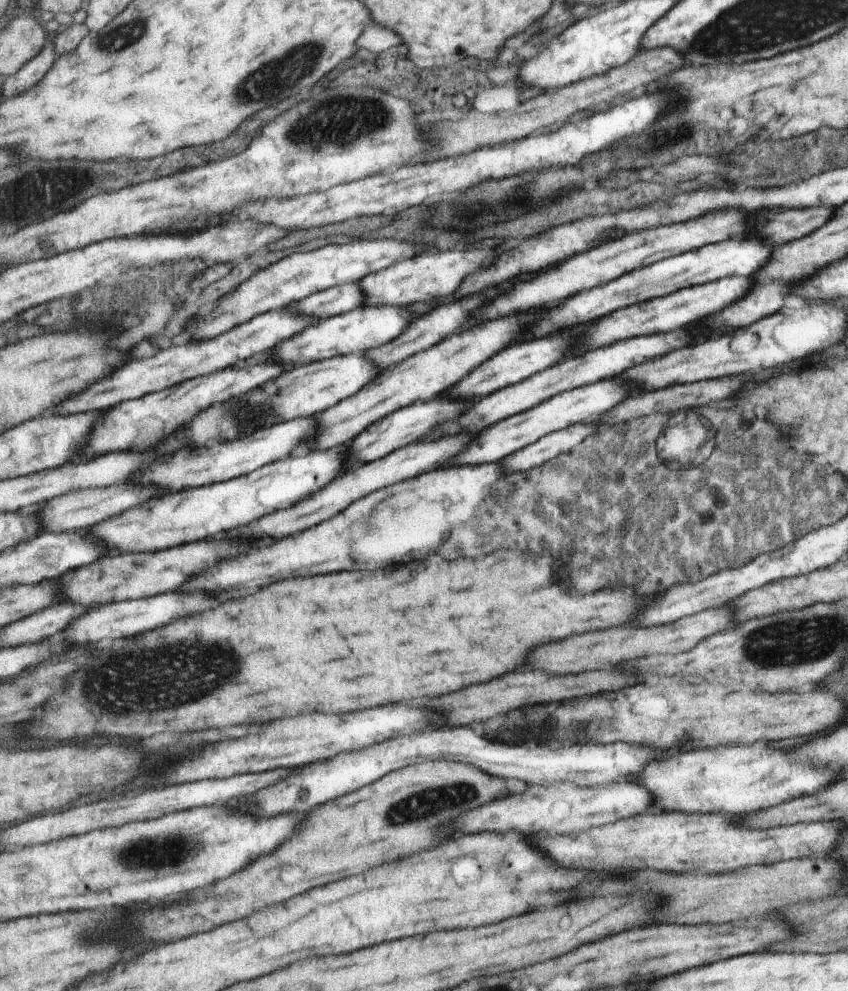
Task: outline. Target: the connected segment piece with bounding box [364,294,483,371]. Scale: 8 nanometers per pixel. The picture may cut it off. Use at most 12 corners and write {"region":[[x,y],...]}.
{"region":[[483,296],[435,306],[393,342],[367,350],[387,371],[461,330]]}

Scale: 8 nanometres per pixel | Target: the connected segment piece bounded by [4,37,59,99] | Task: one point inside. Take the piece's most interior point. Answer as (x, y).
(33, 72)

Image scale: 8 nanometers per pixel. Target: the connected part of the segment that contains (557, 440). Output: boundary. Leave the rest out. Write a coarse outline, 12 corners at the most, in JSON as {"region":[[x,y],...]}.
{"region":[[596,421],[551,432],[503,458],[505,474],[567,454],[599,432]]}

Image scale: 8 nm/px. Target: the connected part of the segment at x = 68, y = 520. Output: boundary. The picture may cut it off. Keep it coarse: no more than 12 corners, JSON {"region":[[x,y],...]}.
{"region":[[127,483],[60,494],[32,511],[45,532],[83,532],[155,498]]}

